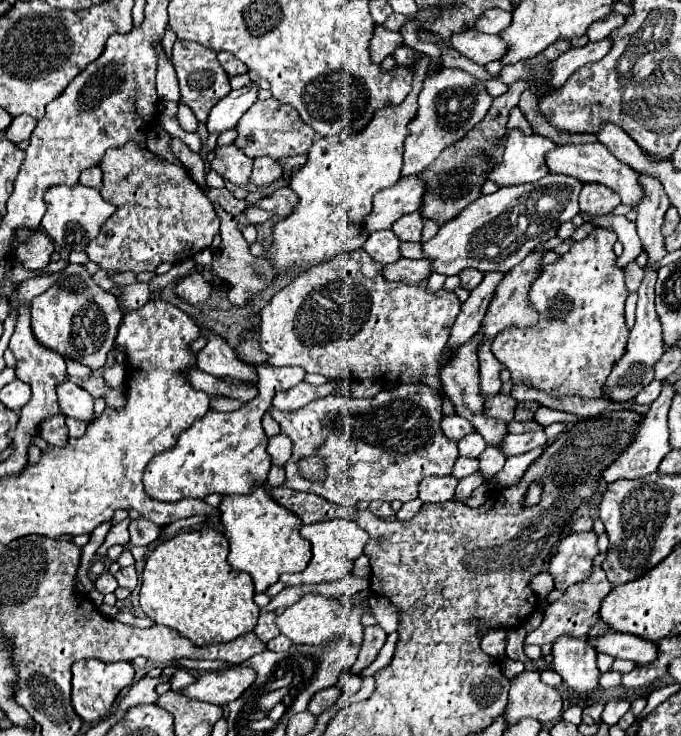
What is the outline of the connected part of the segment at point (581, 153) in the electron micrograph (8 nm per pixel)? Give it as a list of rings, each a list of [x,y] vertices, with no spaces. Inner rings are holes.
[[[584,143],[584,145],[562,145],[556,151],[550,151],[548,157],[548,169],[550,173],[562,173],[570,175],[582,183],[602,183],[610,189],[614,189],[624,205],[636,207],[644,199],[644,189],[638,183],[638,173],[632,171],[626,163],[618,161],[602,143]]]

